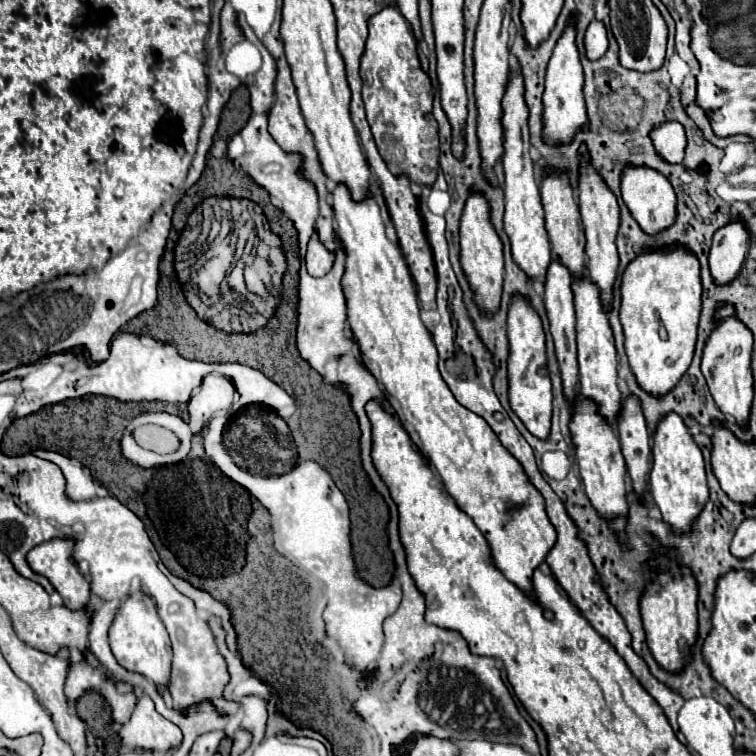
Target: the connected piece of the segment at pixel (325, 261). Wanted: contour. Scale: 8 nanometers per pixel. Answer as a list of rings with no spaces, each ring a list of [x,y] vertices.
[[[318,235],[310,237],[306,251],[306,269],[312,277],[324,277],[334,263],[334,253],[330,253],[318,239]]]

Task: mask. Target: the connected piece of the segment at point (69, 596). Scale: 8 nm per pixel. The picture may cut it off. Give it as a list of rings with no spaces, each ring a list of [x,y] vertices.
[[[50,539],[36,545],[26,561],[30,569],[46,577],[64,599],[64,605],[72,611],[80,611],[88,605],[90,585],[72,561],[72,539]]]

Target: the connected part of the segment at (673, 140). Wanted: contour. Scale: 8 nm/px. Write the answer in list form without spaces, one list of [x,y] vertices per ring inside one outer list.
[[[678,121],[654,125],[650,131],[650,141],[662,161],[670,165],[682,163],[686,149],[686,131]]]

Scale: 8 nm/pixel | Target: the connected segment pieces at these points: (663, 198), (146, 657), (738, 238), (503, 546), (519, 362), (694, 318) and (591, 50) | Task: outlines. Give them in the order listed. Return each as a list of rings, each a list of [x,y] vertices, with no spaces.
[[[626,167],[622,175],[622,199],[640,229],[648,235],[656,235],[676,223],[676,193],[668,179],[658,171],[648,167]]]
[[[136,593],[118,607],[116,619],[110,627],[110,649],[118,665],[122,665],[126,671],[144,675],[148,681],[152,681],[158,687],[158,691],[164,691],[168,687],[170,667],[172,667],[172,647],[166,627],[156,613],[156,605],[152,603],[152,597]]]
[[[728,223],[716,231],[710,249],[710,275],[716,285],[732,283],[748,253],[748,231],[742,223]]]
[[[336,183],[332,189],[332,209],[336,221],[336,235],[346,253],[342,289],[346,297],[348,325],[356,337],[356,343],[360,345],[362,355],[378,363],[380,383],[390,395],[390,399],[398,401],[400,419],[406,425],[410,423],[418,437],[420,449],[426,451],[430,463],[438,469],[446,491],[456,499],[456,503],[460,503],[460,509],[472,517],[476,527],[480,527],[480,531],[488,539],[492,547],[492,557],[496,559],[496,567],[500,567],[500,571],[508,575],[508,579],[512,579],[512,583],[516,583],[518,587],[528,587],[532,571],[540,565],[540,561],[544,561],[548,547],[552,547],[552,543],[556,541],[556,531],[552,531],[552,523],[548,521],[548,515],[544,515],[544,499],[540,499],[540,495],[532,491],[524,469],[520,467],[520,463],[516,463],[516,459],[512,459],[508,451],[504,451],[504,447],[500,447],[500,441],[488,427],[488,423],[484,423],[484,419],[480,419],[476,413],[462,407],[450,393],[448,385],[442,381],[438,371],[436,345],[430,331],[420,321],[412,275],[400,247],[386,237],[382,209],[376,197],[370,195],[356,201],[352,199],[352,193],[344,183]]]
[[[516,299],[512,303],[507,317],[507,335],[510,341],[510,355],[508,355],[508,399],[512,411],[518,419],[526,425],[526,429],[538,437],[550,437],[550,419],[552,419],[552,383],[548,373],[538,373],[540,367],[546,367],[546,345],[544,345],[544,331],[540,317],[532,311],[530,303],[524,299]]]
[[[672,247],[668,251],[654,251],[654,253],[636,257],[622,275],[620,291],[622,291],[620,323],[624,327],[626,355],[630,361],[630,369],[640,389],[644,389],[652,397],[664,397],[676,387],[680,377],[690,367],[690,361],[694,355],[696,327],[700,317],[700,295],[702,295],[700,263],[684,247]]]
[[[592,21],[586,29],[586,35],[584,35],[584,47],[586,47],[586,57],[590,61],[596,61],[600,59],[606,49],[608,49],[608,37],[606,37],[606,29],[602,23],[598,21]]]

